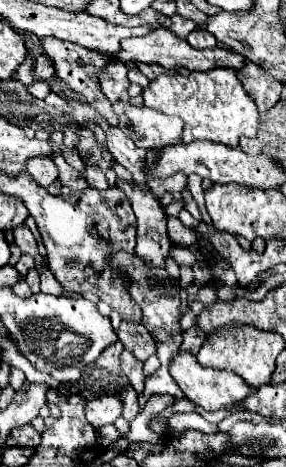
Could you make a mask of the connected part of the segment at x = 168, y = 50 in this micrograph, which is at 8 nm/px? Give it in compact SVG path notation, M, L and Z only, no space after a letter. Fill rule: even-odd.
M161 27L151 31L145 37L133 37L123 41L123 47L117 55L109 55L113 59L119 61L143 61L143 63L159 63L165 69L177 69L177 67L187 67L191 71L209 71L209 69L217 69L217 67L231 67L231 69L239 69L239 65L243 65L243 61L247 61L243 55L227 49L227 47L213 47L213 49L193 49L185 39L179 39L177 35L173 35L169 29ZM135 43L135 45L129 45Z

